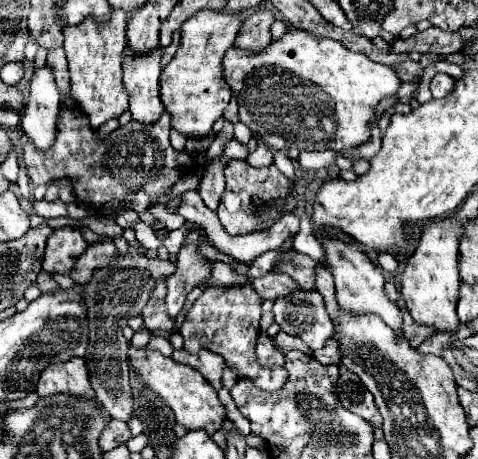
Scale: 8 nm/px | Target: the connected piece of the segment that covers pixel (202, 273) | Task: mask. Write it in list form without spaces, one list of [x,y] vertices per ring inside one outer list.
[[[202,238],[194,244],[188,244],[188,246],[180,248],[178,260],[176,260],[176,272],[168,278],[168,296],[166,296],[164,302],[166,302],[168,314],[174,320],[184,306],[186,294],[210,276],[212,262],[208,258],[196,254],[196,248],[198,248],[200,242],[202,242]]]

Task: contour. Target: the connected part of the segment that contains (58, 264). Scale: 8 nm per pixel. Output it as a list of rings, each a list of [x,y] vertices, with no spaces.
[[[64,226],[54,230],[46,242],[42,268],[50,274],[68,274],[86,246],[88,242],[76,228]]]

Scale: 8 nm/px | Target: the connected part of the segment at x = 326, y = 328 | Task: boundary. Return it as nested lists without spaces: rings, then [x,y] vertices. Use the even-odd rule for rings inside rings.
[[[298,288],[298,292],[274,300],[274,320],[286,332],[300,336],[312,350],[324,346],[332,338],[334,326],[324,306],[324,298],[316,290]]]

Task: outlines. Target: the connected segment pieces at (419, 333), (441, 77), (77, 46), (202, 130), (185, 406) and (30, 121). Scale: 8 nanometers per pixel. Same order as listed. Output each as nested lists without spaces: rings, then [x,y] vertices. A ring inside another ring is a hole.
[[[398,300],[398,306],[400,306],[400,310],[402,310],[402,318],[404,318],[404,326],[402,326],[404,334],[408,336],[408,340],[418,342],[418,346],[420,346],[428,336],[434,334],[434,328],[428,328],[428,326],[424,326],[424,324],[414,322],[412,316],[410,316],[410,312],[408,312],[408,308],[406,308],[406,304],[404,304],[402,300]]]
[[[436,74],[430,82],[430,90],[434,98],[444,98],[446,94],[450,94],[454,88],[454,78],[450,78],[448,74]]]
[[[112,8],[112,16],[104,24],[98,24],[96,20],[84,20],[78,26],[64,28],[64,50],[72,84],[70,94],[78,108],[88,114],[92,128],[102,126],[128,108],[128,90],[122,82],[122,48],[126,44],[126,22],[126,12],[122,8]]]
[[[204,8],[196,16],[188,18],[182,24],[182,40],[176,56],[162,70],[160,76],[160,94],[162,104],[172,116],[172,128],[182,134],[208,134],[212,124],[224,114],[232,92],[224,80],[222,58],[228,48],[234,46],[234,40],[240,32],[244,20],[244,10],[212,10]]]
[[[128,342],[128,358],[130,358],[130,366],[136,370],[140,384],[146,386],[148,390],[152,390],[156,396],[160,396],[172,408],[178,424],[182,424],[188,430],[202,428],[208,434],[222,428],[226,408],[220,404],[216,390],[204,380],[204,376],[200,376],[200,372],[196,372],[188,364],[180,364],[160,352],[152,352],[146,348],[136,350],[132,346],[132,342]]]
[[[48,66],[34,68],[30,78],[30,96],[20,126],[38,150],[48,150],[54,144],[58,108],[60,92],[52,70]]]

